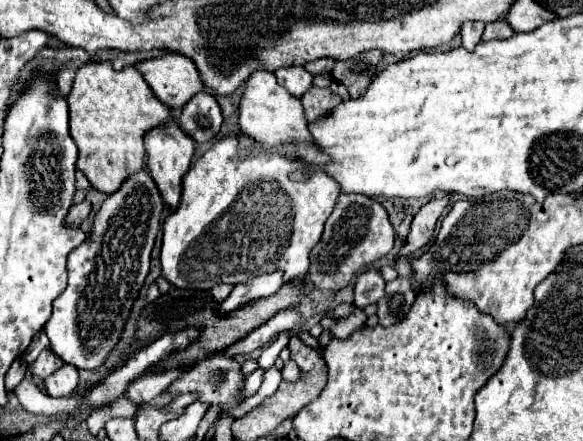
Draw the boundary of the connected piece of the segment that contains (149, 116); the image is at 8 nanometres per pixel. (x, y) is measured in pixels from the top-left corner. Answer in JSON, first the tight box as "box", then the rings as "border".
{"box":[66,62,172,194],"border":[[[90,62],[76,72],[66,100],[70,106],[70,134],[80,150],[76,166],[86,174],[92,188],[104,194],[114,194],[124,180],[146,168],[144,134],[172,120],[172,110],[154,96],[134,66],[116,72],[108,62]]]}

